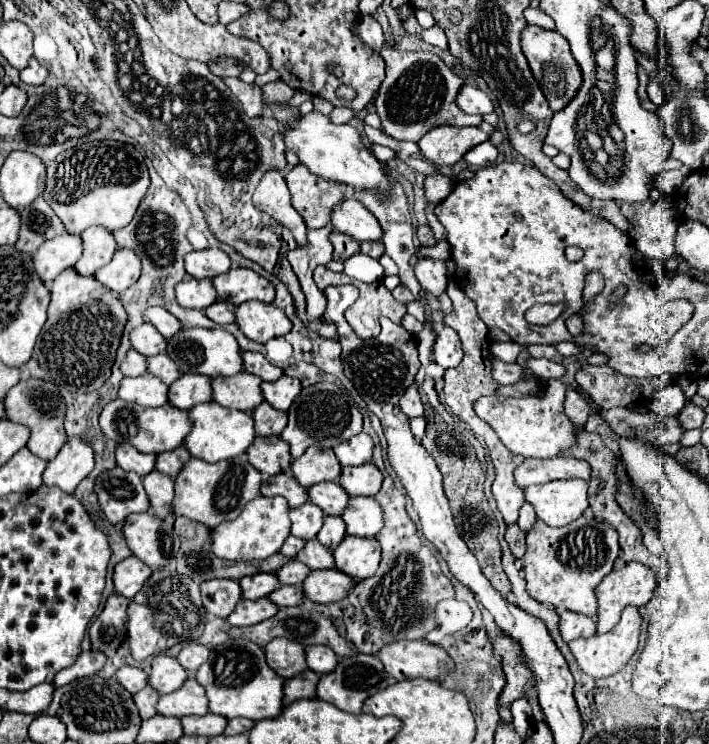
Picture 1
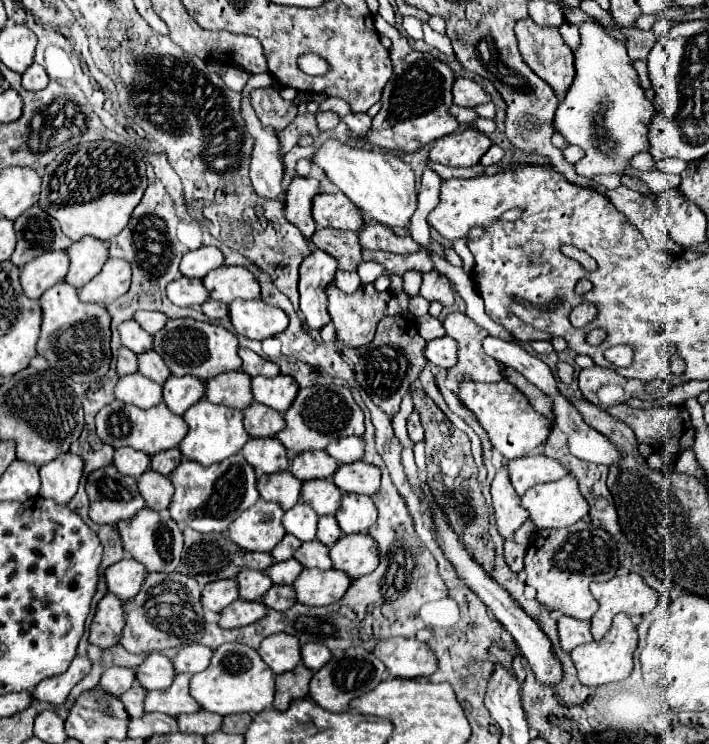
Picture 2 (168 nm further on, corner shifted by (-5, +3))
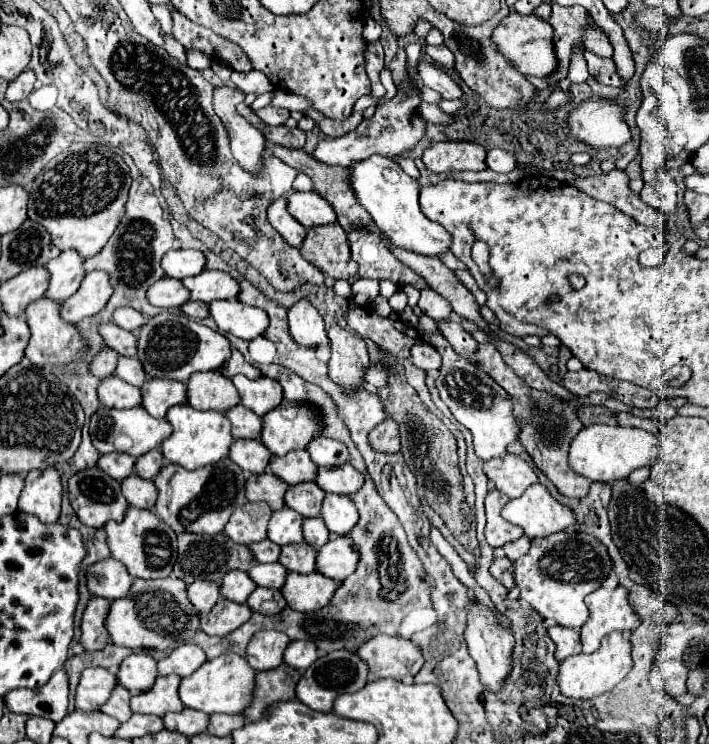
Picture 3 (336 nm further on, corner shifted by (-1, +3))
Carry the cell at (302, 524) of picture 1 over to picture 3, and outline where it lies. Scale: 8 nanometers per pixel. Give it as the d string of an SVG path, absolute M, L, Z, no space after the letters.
M284 507L280 511L274 511L272 519L268 523L268 539L278 543L278 545L288 545L288 543L304 541L302 533L300 533L302 521L304 519L294 509Z

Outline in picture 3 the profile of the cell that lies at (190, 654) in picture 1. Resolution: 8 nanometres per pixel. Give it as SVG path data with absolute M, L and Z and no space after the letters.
M184 643L184 645L178 645L176 649L172 649L170 655L166 655L164 659L158 661L158 675L176 673L180 677L188 677L204 661L206 661L206 655L198 645Z

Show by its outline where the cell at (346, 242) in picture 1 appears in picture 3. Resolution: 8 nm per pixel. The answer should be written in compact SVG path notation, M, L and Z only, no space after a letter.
M338 223L310 227L306 239L302 241L300 253L326 277L346 281L358 277L358 265L350 255L346 231Z

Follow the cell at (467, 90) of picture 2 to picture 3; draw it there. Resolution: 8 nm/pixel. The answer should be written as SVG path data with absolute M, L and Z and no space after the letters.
M418 63L418 77L426 87L440 93L442 99L460 99L462 97L462 89L440 67L434 67L428 63Z

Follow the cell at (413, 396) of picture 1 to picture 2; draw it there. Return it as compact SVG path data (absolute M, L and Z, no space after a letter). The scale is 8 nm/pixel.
M414 409L408 417L408 435L410 439L416 443L416 441L422 441L424 439L424 429L422 429L422 423L420 423L420 413Z

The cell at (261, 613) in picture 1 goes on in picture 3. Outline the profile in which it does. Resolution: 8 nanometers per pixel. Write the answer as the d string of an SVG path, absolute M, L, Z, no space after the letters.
M220 599L210 613L200 617L200 629L206 635L216 635L216 637L224 637L228 633L232 633L234 629L238 629L240 625L244 625L244 621L248 621L248 617L252 615L252 611L248 609L248 605L240 605L240 603L232 603L228 599Z

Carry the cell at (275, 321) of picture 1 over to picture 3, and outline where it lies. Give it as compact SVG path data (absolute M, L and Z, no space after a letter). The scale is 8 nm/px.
M236 299L212 301L208 305L210 315L222 333L232 333L240 339L254 339L268 327L268 315L262 309L244 305Z

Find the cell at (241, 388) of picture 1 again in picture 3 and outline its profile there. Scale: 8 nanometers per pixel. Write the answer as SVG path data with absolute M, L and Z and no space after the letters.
M220 371L192 373L186 387L188 387L188 405L200 411L212 409L224 413L240 403L236 387Z

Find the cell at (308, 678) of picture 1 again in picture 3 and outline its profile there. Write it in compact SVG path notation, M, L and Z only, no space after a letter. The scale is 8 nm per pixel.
M278 665L276 669L256 673L256 685L254 685L254 695L252 703L244 709L244 717L248 721L258 721L264 713L266 707L278 701L290 701L296 697L296 685L300 679L300 671L288 667L288 665Z

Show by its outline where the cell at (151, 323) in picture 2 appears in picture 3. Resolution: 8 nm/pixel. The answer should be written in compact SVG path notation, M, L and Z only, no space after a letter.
M120 307L114 311L112 315L112 323L130 331L130 333L136 333L140 329L140 325L144 323L144 315L142 313L136 313L134 309L128 309L128 307Z

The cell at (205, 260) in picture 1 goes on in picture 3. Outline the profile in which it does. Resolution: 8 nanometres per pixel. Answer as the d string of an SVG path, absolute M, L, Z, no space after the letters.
M176 249L176 251L168 251L162 257L160 265L166 277L184 279L204 271L204 255L196 249Z

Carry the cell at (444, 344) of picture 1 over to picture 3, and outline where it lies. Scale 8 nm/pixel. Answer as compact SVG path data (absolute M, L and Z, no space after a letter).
M418 341L416 345L412 345L410 357L412 357L412 363L422 371L440 369L440 361L442 361L440 353L432 345L428 345L424 341Z

